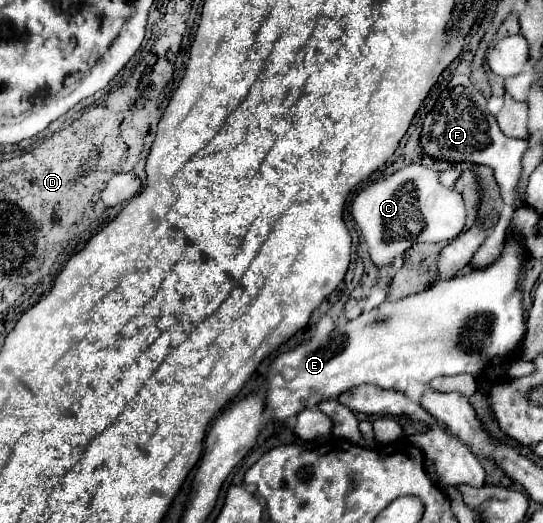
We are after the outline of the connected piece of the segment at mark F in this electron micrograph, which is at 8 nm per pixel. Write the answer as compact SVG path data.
M455 75L449 89L441 93L441 107L433 109L423 121L421 147L427 155L449 161L471 161L477 165L489 165L495 171L495 181L503 191L503 203L519 209L523 203L517 197L517 181L521 177L521 159L527 151L525 139L511 139L501 133L497 119L487 111L487 99L475 91L469 83L469 77Z

